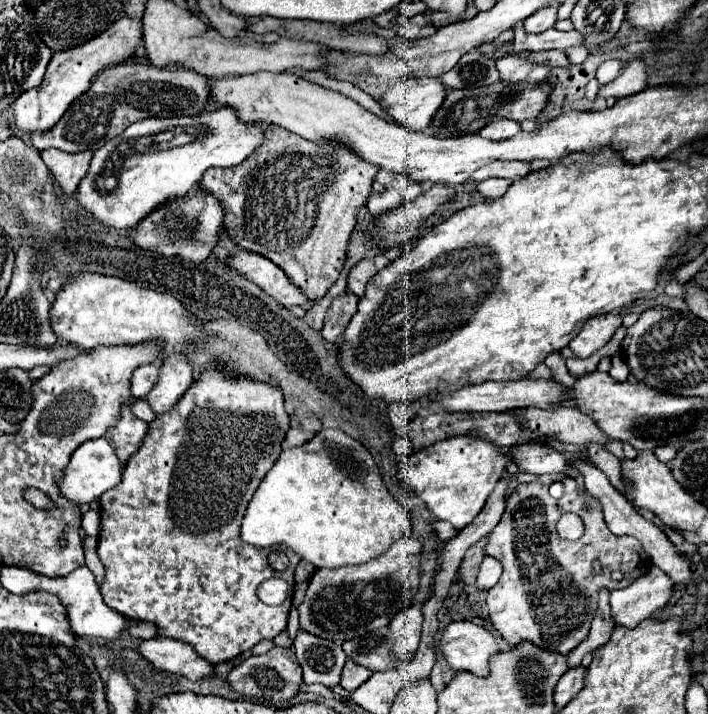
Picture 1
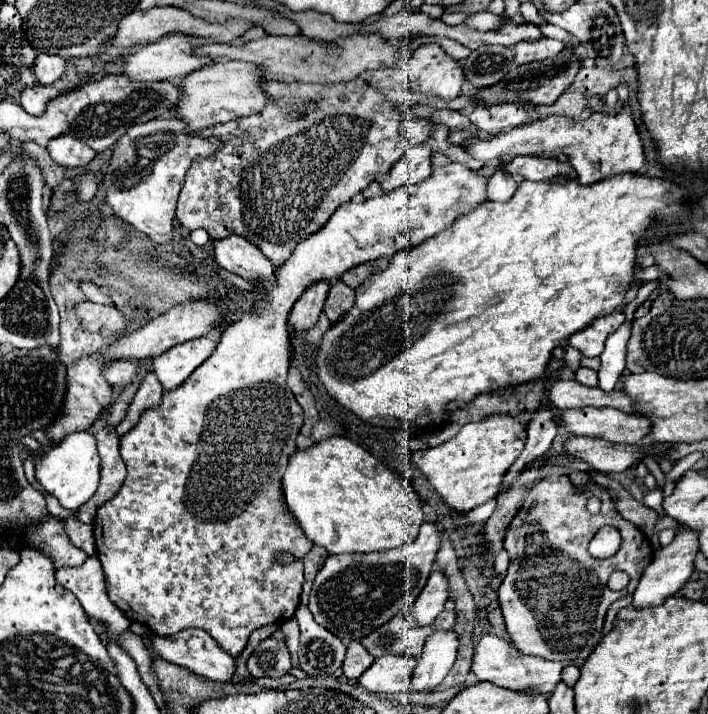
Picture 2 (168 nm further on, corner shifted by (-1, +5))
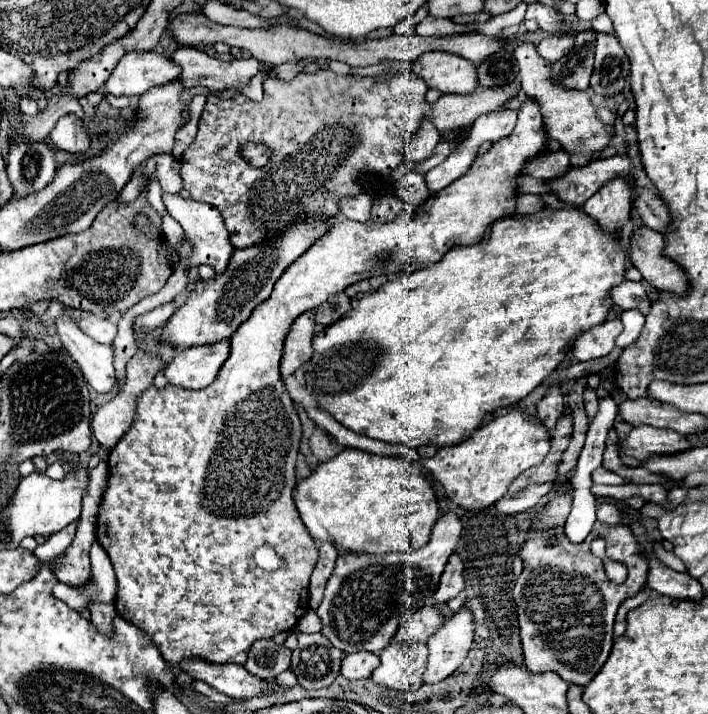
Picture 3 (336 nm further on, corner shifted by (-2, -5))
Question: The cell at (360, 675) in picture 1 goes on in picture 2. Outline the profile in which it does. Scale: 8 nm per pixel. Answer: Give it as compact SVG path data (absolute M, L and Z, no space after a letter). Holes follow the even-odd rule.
M352 641L346 651L346 659L342 663L342 673L348 679L358 679L370 665L374 663L374 657L366 653L364 645L360 641Z

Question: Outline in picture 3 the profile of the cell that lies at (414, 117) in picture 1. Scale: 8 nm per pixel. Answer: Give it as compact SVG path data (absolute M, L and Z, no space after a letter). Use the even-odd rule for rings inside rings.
M423 53L411 63L411 69L429 89L437 89L441 93L469 95L477 87L475 65L451 53Z

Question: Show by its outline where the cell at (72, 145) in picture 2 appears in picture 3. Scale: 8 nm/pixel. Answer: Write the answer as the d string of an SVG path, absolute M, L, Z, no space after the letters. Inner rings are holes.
M65 115L57 121L51 131L51 145L71 155L85 155L89 151L89 139L83 135L83 127L79 127L77 115Z

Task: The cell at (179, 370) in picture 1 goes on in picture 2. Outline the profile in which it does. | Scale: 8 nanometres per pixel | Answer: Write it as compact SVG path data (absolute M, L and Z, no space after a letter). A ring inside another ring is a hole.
M206 335L200 339L192 339L180 343L160 357L154 359L154 373L158 375L164 389L176 389L182 385L194 369L198 369L216 349L216 339Z

